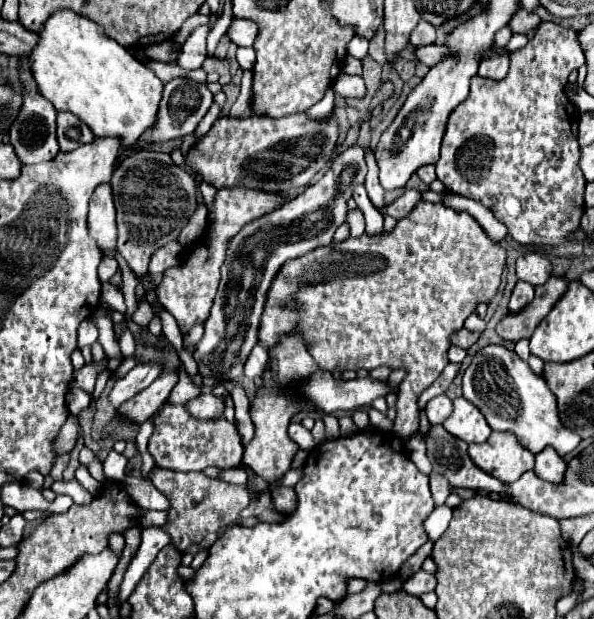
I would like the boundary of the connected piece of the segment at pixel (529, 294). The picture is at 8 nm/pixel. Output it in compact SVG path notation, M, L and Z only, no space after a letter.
M518 281L514 291L512 291L510 303L508 303L510 311L514 311L514 313L520 311L524 305L528 305L532 301L532 297L534 297L534 285L530 285L526 281Z

